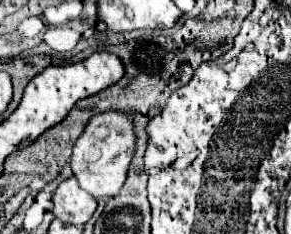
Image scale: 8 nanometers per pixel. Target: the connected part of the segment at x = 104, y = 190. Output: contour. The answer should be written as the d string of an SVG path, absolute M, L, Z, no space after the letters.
M105 111L97 113L85 125L83 135L73 145L71 169L79 181L79 187L91 193L95 199L117 195L127 179L129 163L137 149L137 135L133 125L133 113L123 111Z

